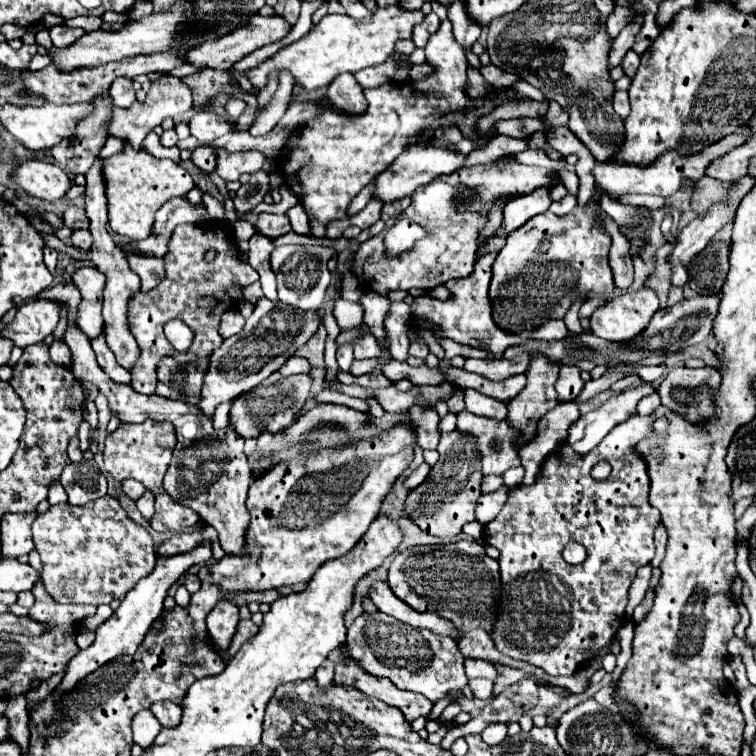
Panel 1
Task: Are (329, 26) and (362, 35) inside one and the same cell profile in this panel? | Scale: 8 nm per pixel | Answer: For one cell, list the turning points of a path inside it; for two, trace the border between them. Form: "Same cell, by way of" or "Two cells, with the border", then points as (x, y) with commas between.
Same cell, by way of (346, 32)

